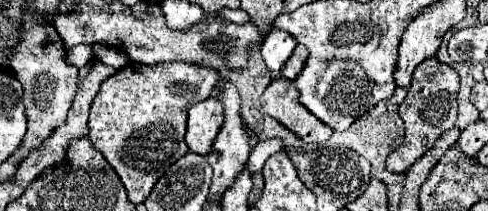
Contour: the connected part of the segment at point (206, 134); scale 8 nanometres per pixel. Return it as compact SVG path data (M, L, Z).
M215 97L205 99L189 109L185 139L191 151L199 155L207 155L211 151L211 145L223 125L223 111L223 103Z

